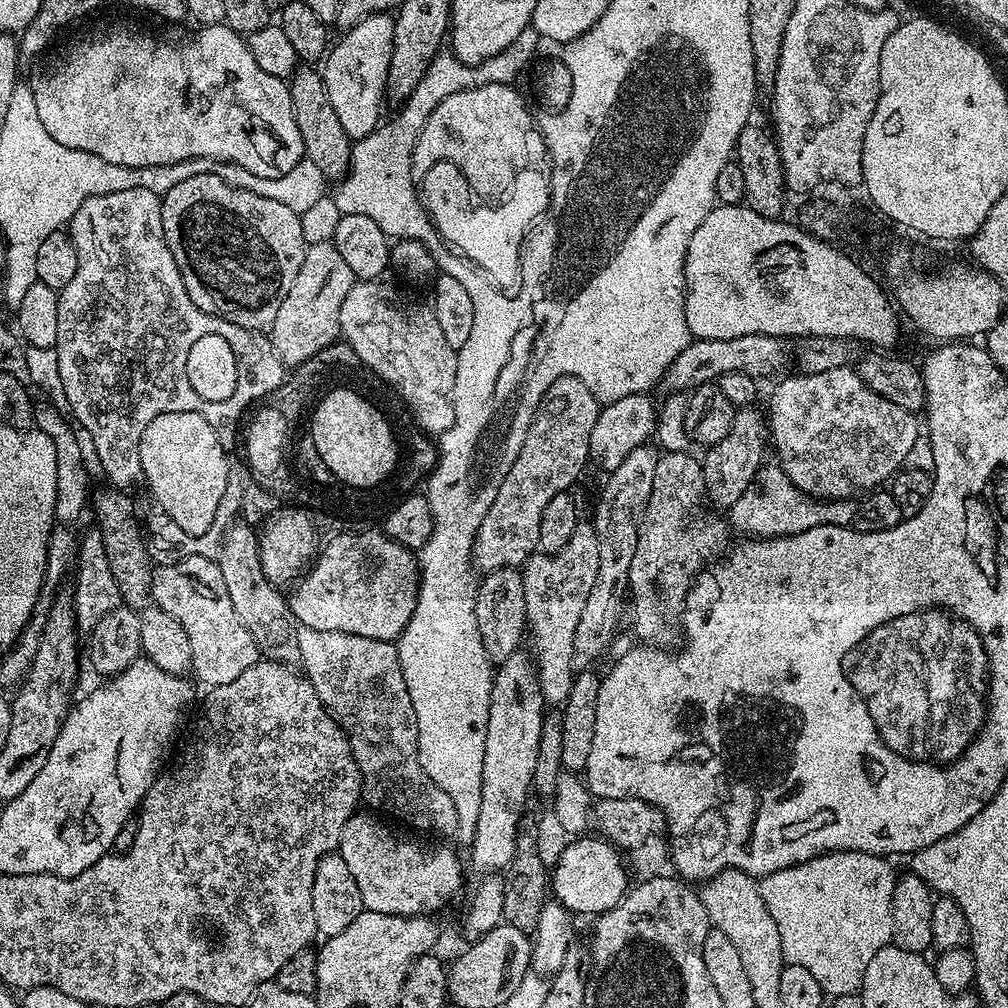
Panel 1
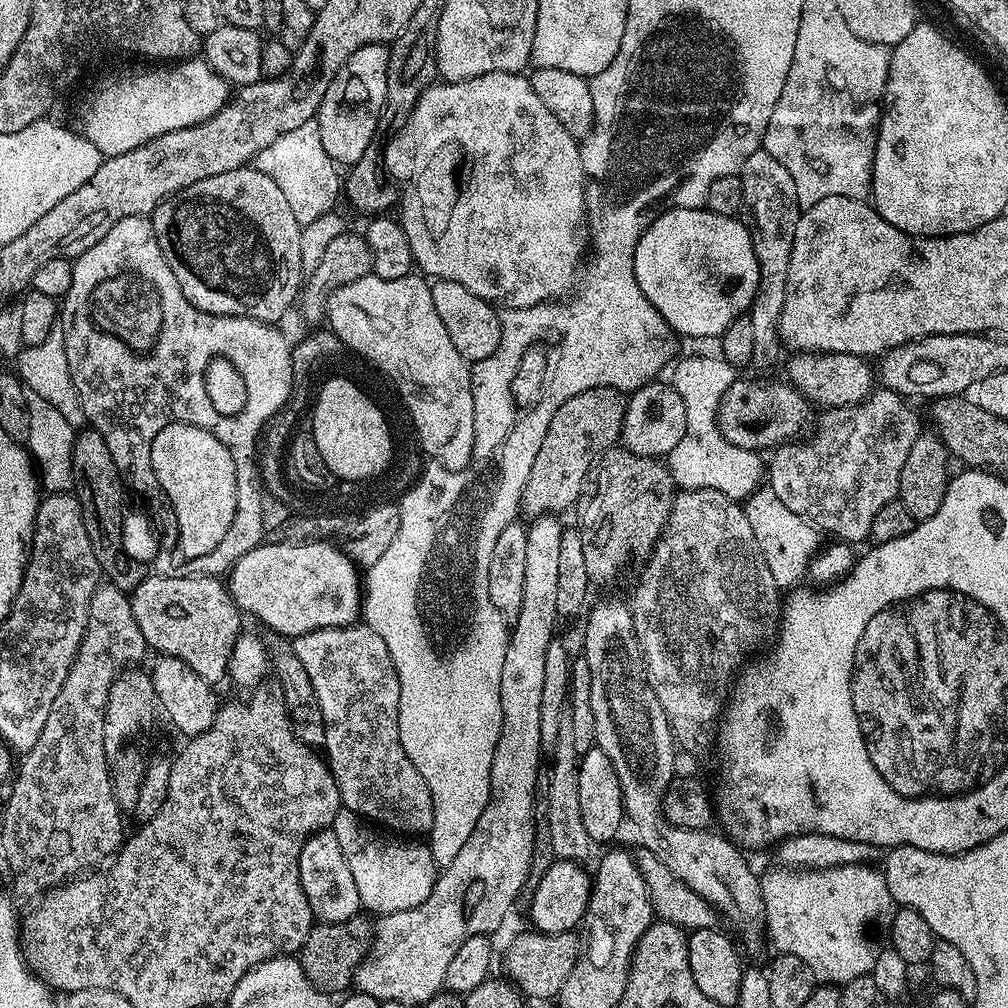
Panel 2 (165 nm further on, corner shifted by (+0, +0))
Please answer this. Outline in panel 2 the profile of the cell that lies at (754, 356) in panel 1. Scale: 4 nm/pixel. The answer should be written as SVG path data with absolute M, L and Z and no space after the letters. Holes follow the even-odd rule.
M796 352L788 360L787 383L821 409L841 408L862 402L874 390L874 368L863 356L841 352Z

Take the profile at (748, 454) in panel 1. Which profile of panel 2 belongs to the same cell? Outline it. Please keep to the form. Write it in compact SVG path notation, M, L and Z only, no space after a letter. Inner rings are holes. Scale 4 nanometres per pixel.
M763 148L746 158L738 175L742 182L743 211L752 233L752 245L760 271L760 285L750 309L751 329L754 330L754 348L750 364L761 372L757 372L761 377L768 378L771 377L768 375L771 374L772 367L780 360L780 315L786 302L790 250L794 246L794 230L800 221L802 205L798 202L798 194L794 190L794 178L790 178L786 166Z

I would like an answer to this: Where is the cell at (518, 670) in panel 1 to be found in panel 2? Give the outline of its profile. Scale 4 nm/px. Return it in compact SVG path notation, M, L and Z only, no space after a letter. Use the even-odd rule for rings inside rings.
M549 514L546 516L535 517L527 525L528 537L526 538L526 582L522 586L522 610L516 615L516 619L510 628L508 637L508 645L506 646L506 662L502 662L502 682L500 683L500 701L502 702L502 730L498 734L498 744L494 746L494 760L490 766L490 794L488 795L488 805L486 810L482 810L482 818L478 818L478 822L474 826L474 834L470 834L470 838L466 838L466 846L462 846L462 850L458 850L458 858L454 858L454 862L443 865L442 871L437 875L436 885L434 890L430 890L430 898L426 898L426 902L422 902L418 906L414 906L410 910L402 910L401 912L390 912L379 917L380 921L375 921L374 935L372 937L372 947L365 955L364 960L356 968L354 977L355 991L365 992L370 994L376 1000L381 1002L393 1000L394 1002L406 1002L410 1006L423 1006L427 1000L437 996L444 988L444 979L446 978L446 970L450 966L451 960L454 959L454 954L458 954L458 949L461 948L462 942L466 942L466 938L471 936L482 936L492 934L492 931L503 922L508 916L508 911L512 908L512 903L520 896L520 891L525 891L528 882L528 871L530 870L530 862L532 861L532 851L534 850L534 842L536 841L536 826L537 821L532 820L532 803L536 800L536 779L540 776L540 756L542 749L539 736L539 711L541 709L541 691L542 680L545 677L545 659L546 650L550 642L557 635L556 623L558 617L558 549L559 543L562 542L562 534L566 530L565 525L560 525L555 515Z

